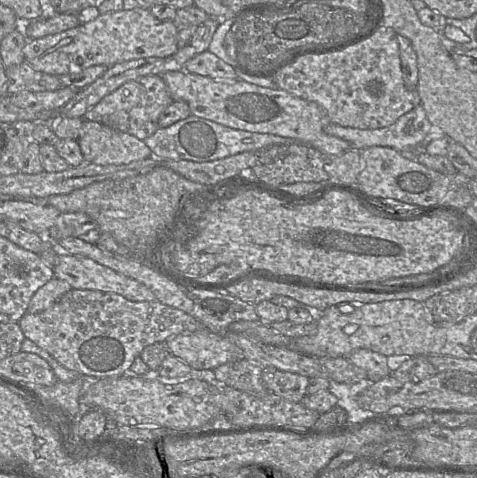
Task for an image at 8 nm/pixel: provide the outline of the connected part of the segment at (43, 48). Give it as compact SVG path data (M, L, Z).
M137 7L100 14L79 26L42 38L28 40L23 48L25 61L35 70L54 76L79 74L94 65L115 64L148 57L165 58L177 51L179 27L173 21L157 19L149 9Z

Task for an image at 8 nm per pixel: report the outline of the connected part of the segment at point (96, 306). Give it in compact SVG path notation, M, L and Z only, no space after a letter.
M74 289L66 292L50 308L35 314L26 313L19 320L24 336L47 351L69 370L93 377L108 377L129 373L129 368L142 350L156 342L182 333L208 330L196 318L158 301L130 301L114 292Z

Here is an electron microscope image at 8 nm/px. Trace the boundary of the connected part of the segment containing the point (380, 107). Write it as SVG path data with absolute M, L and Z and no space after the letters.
M384 25L380 26L371 37L345 49L301 56L282 68L274 78L279 89L317 103L324 109L330 122L344 127L359 129L387 127L421 104L417 90L409 89L404 84L397 32Z

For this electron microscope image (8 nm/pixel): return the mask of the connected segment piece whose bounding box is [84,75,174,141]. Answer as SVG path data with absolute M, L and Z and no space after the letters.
M147 75L126 82L114 92L106 95L86 112L84 119L104 124L144 141L159 129L159 116L173 102L174 100L162 77L160 75Z

